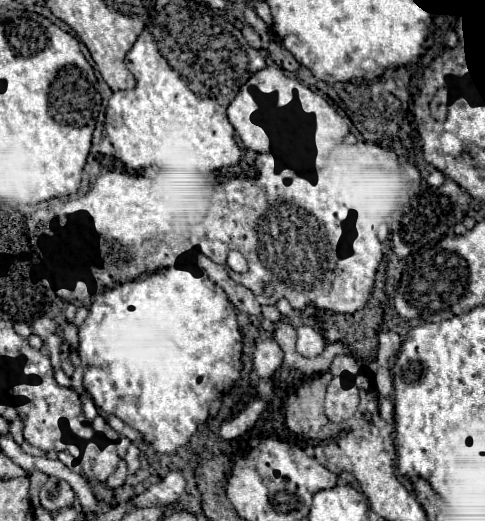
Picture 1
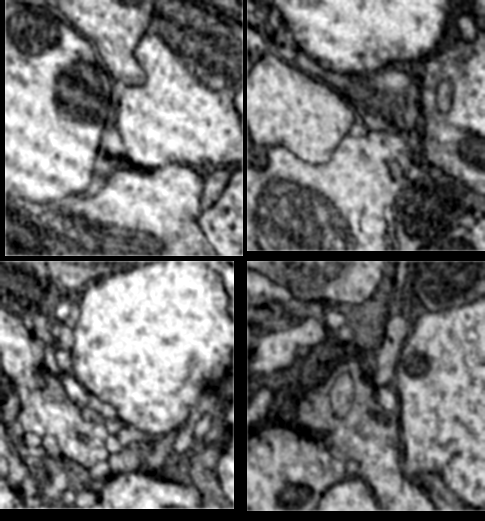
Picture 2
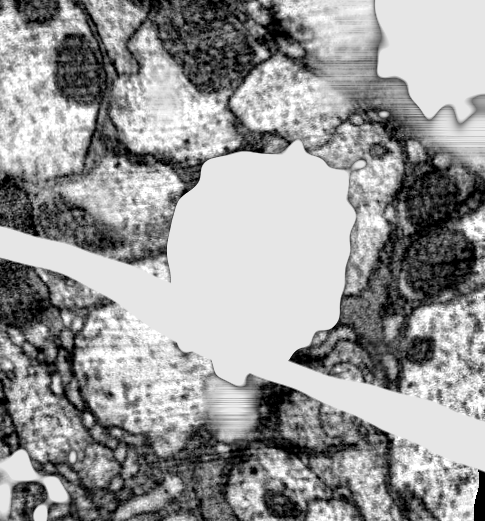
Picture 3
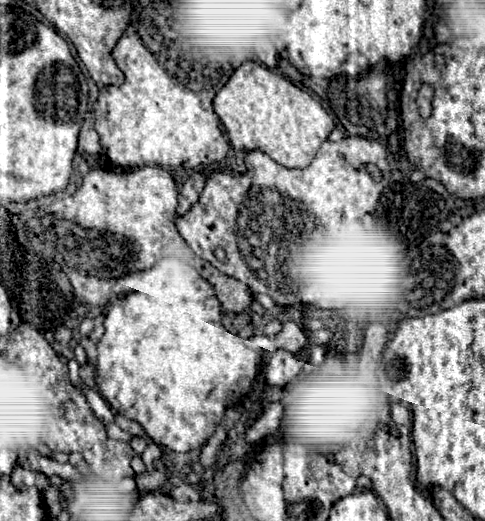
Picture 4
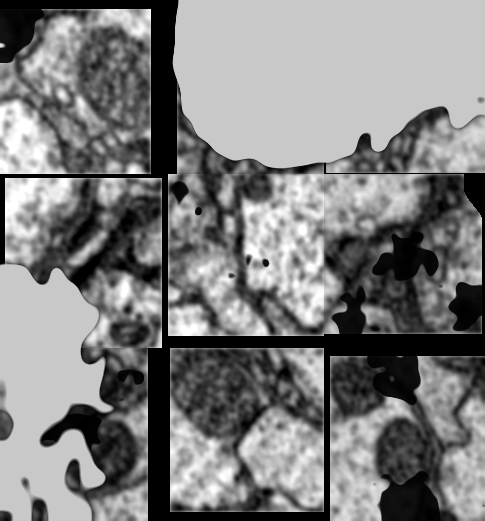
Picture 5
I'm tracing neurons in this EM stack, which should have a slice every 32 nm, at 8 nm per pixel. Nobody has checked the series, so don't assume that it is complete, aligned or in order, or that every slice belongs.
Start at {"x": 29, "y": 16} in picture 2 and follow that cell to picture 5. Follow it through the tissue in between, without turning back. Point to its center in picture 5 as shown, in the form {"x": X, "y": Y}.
{"x": 363, "y": 456}

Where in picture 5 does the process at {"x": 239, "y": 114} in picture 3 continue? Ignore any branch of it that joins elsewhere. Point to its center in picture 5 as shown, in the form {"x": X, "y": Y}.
{"x": 284, "y": 452}

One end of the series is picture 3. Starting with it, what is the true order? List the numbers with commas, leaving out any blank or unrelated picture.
3, 1, 5, 4, 2

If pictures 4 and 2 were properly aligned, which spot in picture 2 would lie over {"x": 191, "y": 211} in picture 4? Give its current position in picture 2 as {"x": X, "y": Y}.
{"x": 212, "y": 210}

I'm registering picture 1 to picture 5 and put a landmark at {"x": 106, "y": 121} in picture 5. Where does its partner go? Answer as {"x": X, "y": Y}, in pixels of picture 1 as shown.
{"x": 279, "y": 286}

